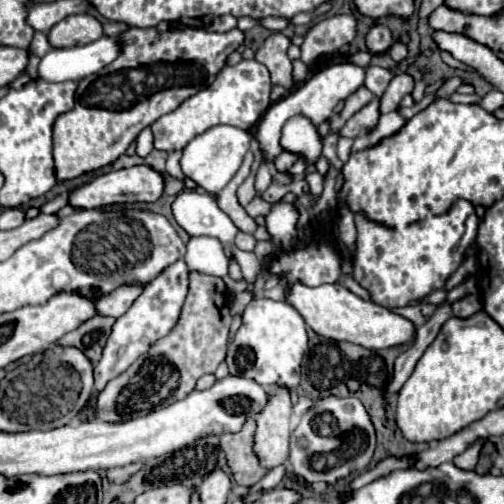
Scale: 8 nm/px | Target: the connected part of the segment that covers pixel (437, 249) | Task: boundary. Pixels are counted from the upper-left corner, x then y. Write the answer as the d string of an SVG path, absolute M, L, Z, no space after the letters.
M459 200L451 206L447 214L409 224L403 230L389 230L377 222L369 222L363 214L355 214L355 226L357 226L357 254L353 264L355 282L369 292L375 304L385 308L403 308L419 304L427 294L431 294L433 290L441 290L445 286L447 278L461 266L467 248L473 244L479 220L473 204Z

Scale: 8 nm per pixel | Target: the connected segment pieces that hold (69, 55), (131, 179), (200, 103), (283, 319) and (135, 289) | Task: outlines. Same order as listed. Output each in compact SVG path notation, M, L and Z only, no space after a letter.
M117 36L99 38L97 42L73 48L51 48L39 62L39 76L47 82L81 80L89 74L97 74L101 66L107 66L121 54Z
M131 166L123 170L111 170L107 174L95 176L91 182L75 188L69 194L69 206L73 208L101 208L111 204L131 204L131 202L155 202L163 194L163 178L151 166Z
M241 60L235 66L225 66L211 86L187 98L177 110L153 122L155 148L165 152L183 150L189 140L193 140L195 136L203 134L205 130L217 124L229 124L243 130L253 130L257 126L257 120L271 104L269 94L271 94L269 72L257 60Z
M255 298L247 304L243 312L243 324L227 350L229 374L253 378L255 382L271 388L287 388L291 402L297 404L297 386L302 377L304 354L308 351L309 339L301 314L287 302Z
M121 286L113 290L113 294L107 294L105 298L95 302L95 312L99 316L111 316L119 318L129 310L129 306L135 302L135 298L141 294L141 286Z

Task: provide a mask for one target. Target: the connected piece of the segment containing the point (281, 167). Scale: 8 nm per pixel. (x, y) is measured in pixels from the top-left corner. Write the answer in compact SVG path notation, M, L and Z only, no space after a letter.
M283 151L280 155L278 155L274 161L274 166L278 171L286 171L288 170L295 162L301 158L299 154L293 154L290 152Z

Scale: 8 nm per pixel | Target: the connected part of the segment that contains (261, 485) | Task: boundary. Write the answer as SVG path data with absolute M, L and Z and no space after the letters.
M280 465L270 471L256 484L251 486L248 491L243 495L245 502L249 502L251 497L256 492L264 492L266 490L276 488L283 479L286 472L284 465Z

